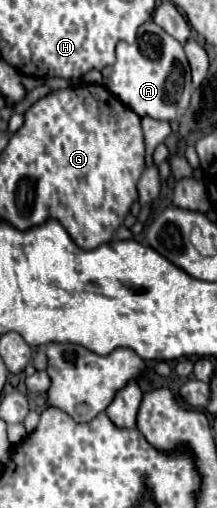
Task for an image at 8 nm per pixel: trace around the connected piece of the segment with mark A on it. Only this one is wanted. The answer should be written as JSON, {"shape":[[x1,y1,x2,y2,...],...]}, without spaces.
{"shape":[[147,20,137,30,137,40,133,44,117,44,117,60,105,66,103,86,115,94,123,104,133,108,139,116,151,116,155,120,175,120,187,106,191,98,191,68,185,58,183,46,169,36,153,20]]}

